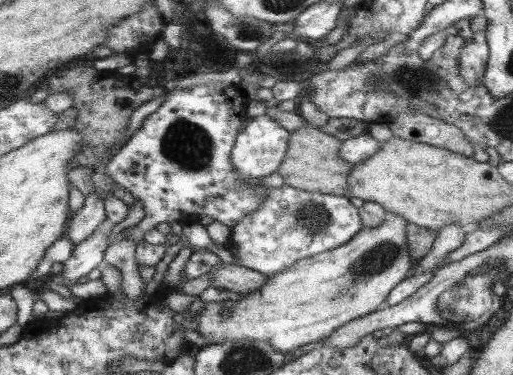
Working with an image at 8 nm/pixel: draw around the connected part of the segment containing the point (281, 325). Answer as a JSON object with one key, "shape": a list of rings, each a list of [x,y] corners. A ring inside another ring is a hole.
{"shape":[[[389,213],[388,219],[382,225],[375,228],[364,227],[346,245],[303,259],[290,269],[269,277],[262,289],[248,296],[242,295],[242,299],[234,302],[231,308],[224,307],[220,302],[206,304],[196,318],[198,327],[195,331],[207,338],[207,345],[253,339],[267,341],[275,347],[275,350],[284,353],[290,353],[308,343],[325,341],[343,325],[383,309],[392,291],[410,277],[414,265],[408,243],[408,224],[409,221],[403,215]]]}

